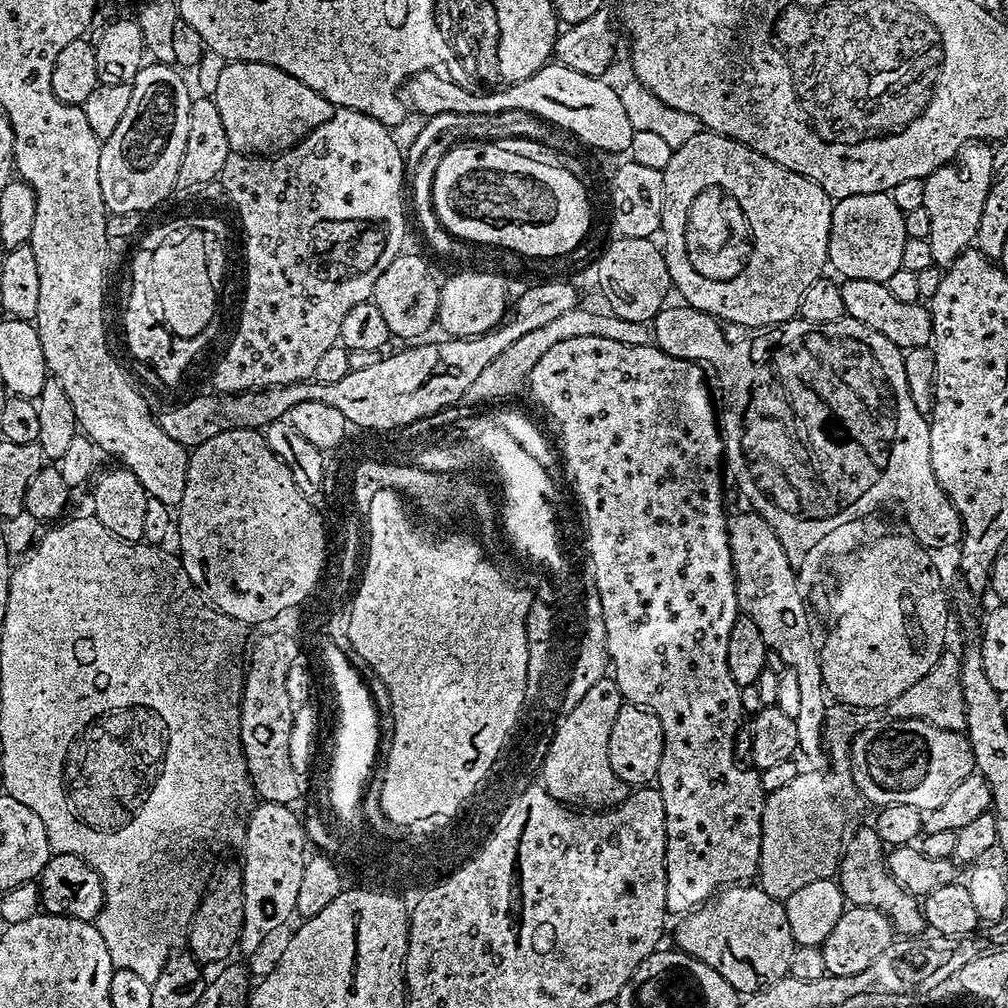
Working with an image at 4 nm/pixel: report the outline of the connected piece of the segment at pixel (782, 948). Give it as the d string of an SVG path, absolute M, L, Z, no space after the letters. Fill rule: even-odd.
M745 882L722 888L681 920L675 947L718 970L738 993L761 992L793 971L792 955L798 952L798 945L790 934L786 910L781 901L770 898L759 886Z

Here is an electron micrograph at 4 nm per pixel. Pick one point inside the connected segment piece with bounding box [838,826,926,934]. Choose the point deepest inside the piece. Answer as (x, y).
(863, 876)

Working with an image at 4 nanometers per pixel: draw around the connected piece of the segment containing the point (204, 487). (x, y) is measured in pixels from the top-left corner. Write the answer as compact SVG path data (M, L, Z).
M230 428L191 449L186 494L178 506L178 532L179 528L178 555L190 582L212 607L244 626L283 617L284 606L308 592L320 568L320 519L309 508L293 469L272 451L265 433L254 428Z

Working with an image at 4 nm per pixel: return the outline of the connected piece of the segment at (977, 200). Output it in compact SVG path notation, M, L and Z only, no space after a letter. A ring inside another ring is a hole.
M973 142L960 149L958 162L943 164L923 181L926 186L924 209L930 214L930 250L934 253L934 265L953 264L968 248L973 247L981 221L982 206L994 179L992 171L993 145L988 142Z

